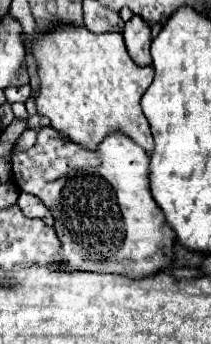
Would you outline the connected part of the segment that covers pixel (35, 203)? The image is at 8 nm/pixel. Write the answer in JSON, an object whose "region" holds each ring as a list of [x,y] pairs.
{"region":[[[20,193],[18,197],[18,207],[22,209],[22,213],[26,217],[36,217],[36,219],[42,219],[48,227],[54,227],[54,219],[52,219],[52,213],[42,205],[42,201],[34,195],[28,195],[28,193]]]}

